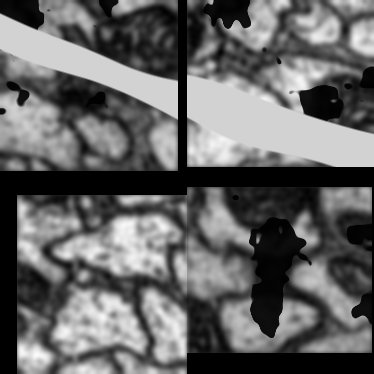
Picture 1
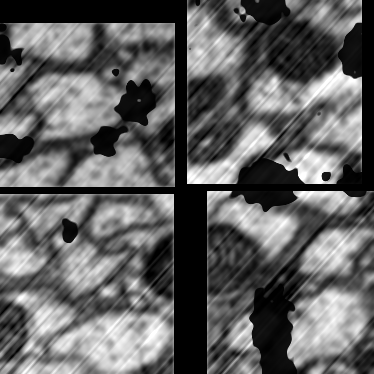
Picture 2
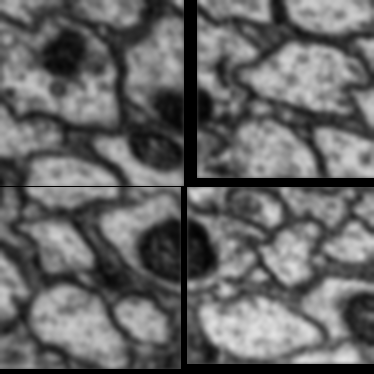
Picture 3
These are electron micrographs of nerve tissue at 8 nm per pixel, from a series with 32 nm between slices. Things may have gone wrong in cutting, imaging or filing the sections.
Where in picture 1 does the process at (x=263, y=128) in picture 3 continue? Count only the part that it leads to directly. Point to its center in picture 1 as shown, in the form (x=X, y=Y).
(x=90, y=321)

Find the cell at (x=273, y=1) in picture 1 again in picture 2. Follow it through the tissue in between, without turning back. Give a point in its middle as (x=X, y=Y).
(x=86, y=267)

